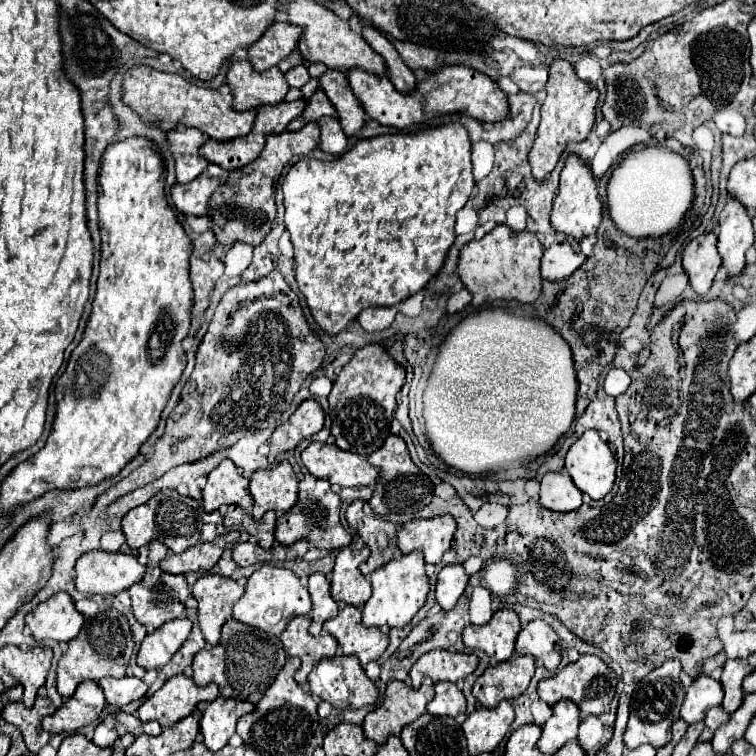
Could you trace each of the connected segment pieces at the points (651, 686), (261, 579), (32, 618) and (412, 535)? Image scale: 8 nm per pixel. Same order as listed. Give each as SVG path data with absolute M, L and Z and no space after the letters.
M668 660L666 664L662 664L660 668L644 676L644 680L640 680L640 684L636 686L632 694L630 720L628 720L628 728L624 734L624 744L628 748L638 748L642 744L652 744L654 748L662 748L672 740L670 726L676 720L680 720L680 706L684 700L684 688L678 678L680 670L682 668L678 660Z
M264 564L260 566L246 584L244 596L234 604L234 618L238 622L244 622L248 626L256 626L268 634L280 636L286 628L286 624L296 616L296 614L310 614L312 602L308 590L300 584L300 580L294 576L292 570L278 568Z
M66 592L50 596L46 602L38 604L26 614L26 626L38 642L46 638L56 642L70 642L78 636L82 624L84 616L74 608L74 602Z
M452 516L410 520L398 530L398 548L402 554L410 554L420 548L428 564L438 564L444 552L452 546L456 534L456 522Z

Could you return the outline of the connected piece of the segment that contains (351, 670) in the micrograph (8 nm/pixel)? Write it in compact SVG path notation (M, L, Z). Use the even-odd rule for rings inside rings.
M332 656L320 660L312 672L308 674L308 684L310 684L310 694L318 700L330 702L334 708L362 708L362 706L372 706L378 700L378 688L376 684L364 674L360 662L356 656Z

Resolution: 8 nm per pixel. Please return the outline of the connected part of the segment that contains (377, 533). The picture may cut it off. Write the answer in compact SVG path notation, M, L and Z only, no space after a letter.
M356 500L348 506L346 520L348 520L348 526L352 530L356 530L356 534L372 550L370 558L364 564L360 564L362 574L370 574L376 568L380 568L382 564L386 564L388 560L392 560L392 556L396 552L396 526L392 522L366 516L362 512L360 500Z

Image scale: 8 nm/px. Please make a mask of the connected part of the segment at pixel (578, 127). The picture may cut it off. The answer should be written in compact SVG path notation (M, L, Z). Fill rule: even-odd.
M556 58L550 66L546 92L548 96L542 104L542 120L538 126L538 134L528 154L528 160L532 164L532 174L538 182L546 180L546 176L554 170L554 166L558 164L562 152L570 142L582 142L588 138L590 130L596 124L596 102L598 102L598 90L592 84L582 82L576 76L572 64L562 58Z

